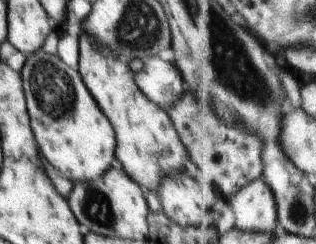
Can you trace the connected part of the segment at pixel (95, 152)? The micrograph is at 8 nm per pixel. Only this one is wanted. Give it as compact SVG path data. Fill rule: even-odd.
M43 49L25 57L20 75L26 96L26 109L30 116L30 127L33 128L41 154L45 156L49 164L61 170L63 175L73 183L75 181L91 182L102 177L109 167L117 163L116 136L111 121L104 115L101 107L85 86L79 71L59 59L59 55L49 54Z

